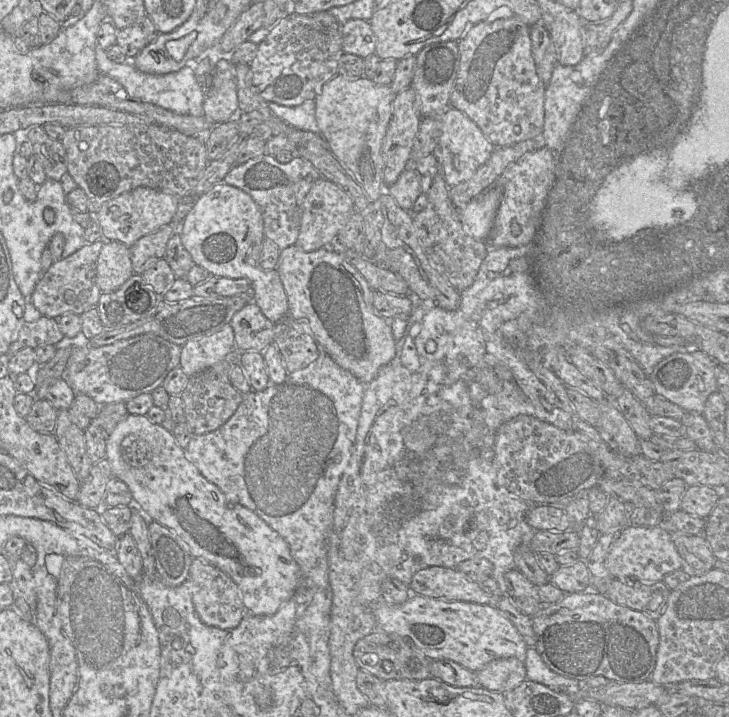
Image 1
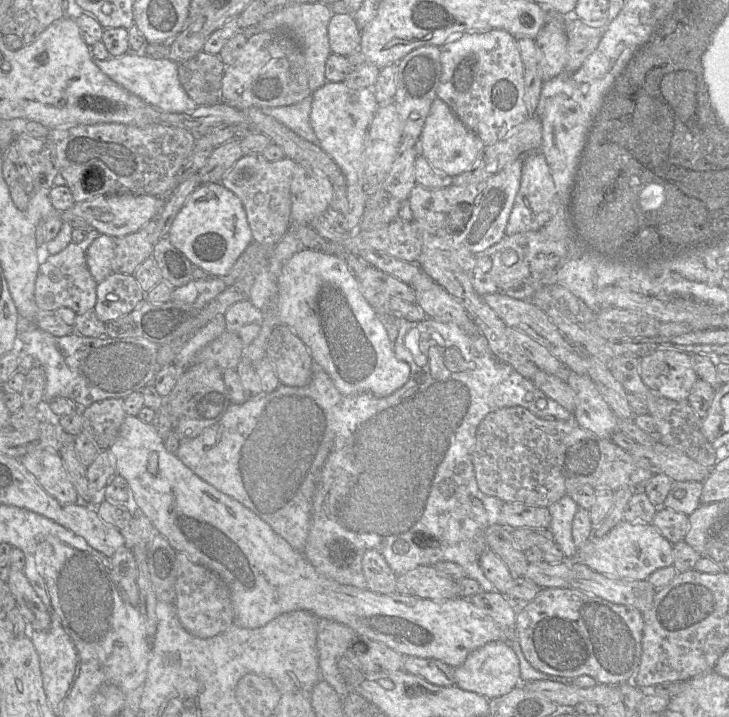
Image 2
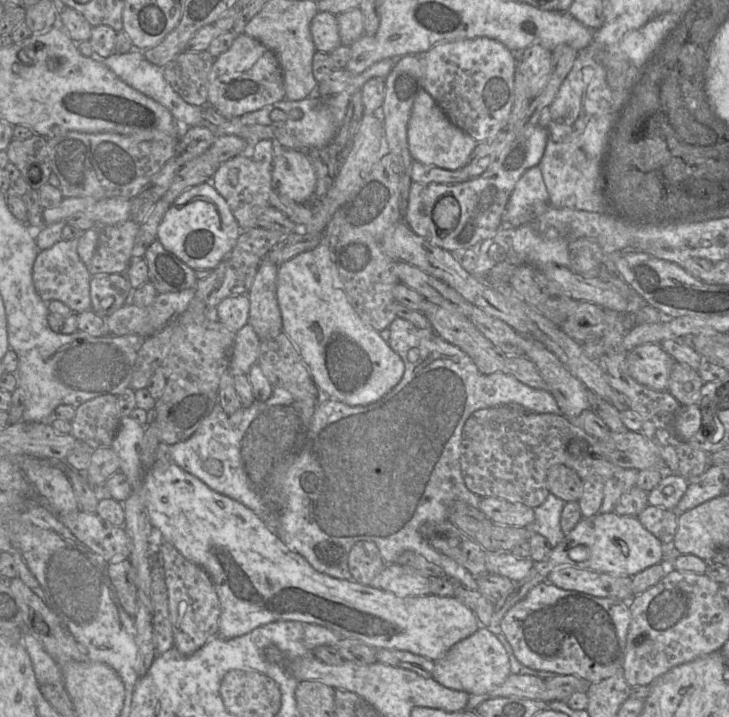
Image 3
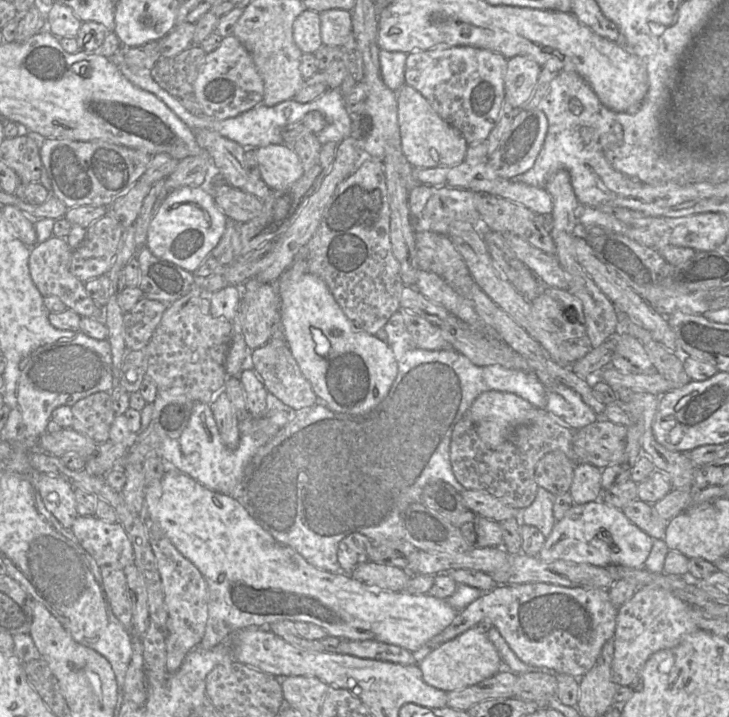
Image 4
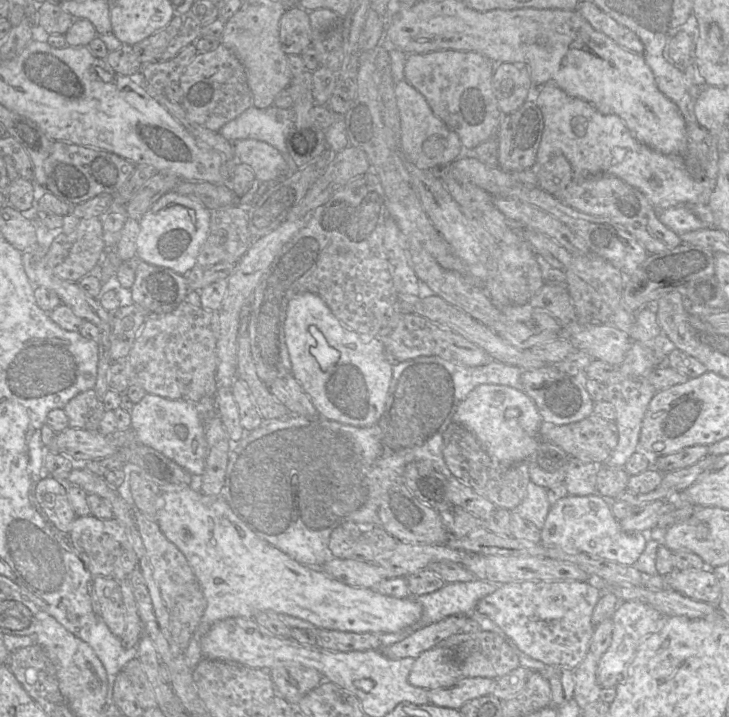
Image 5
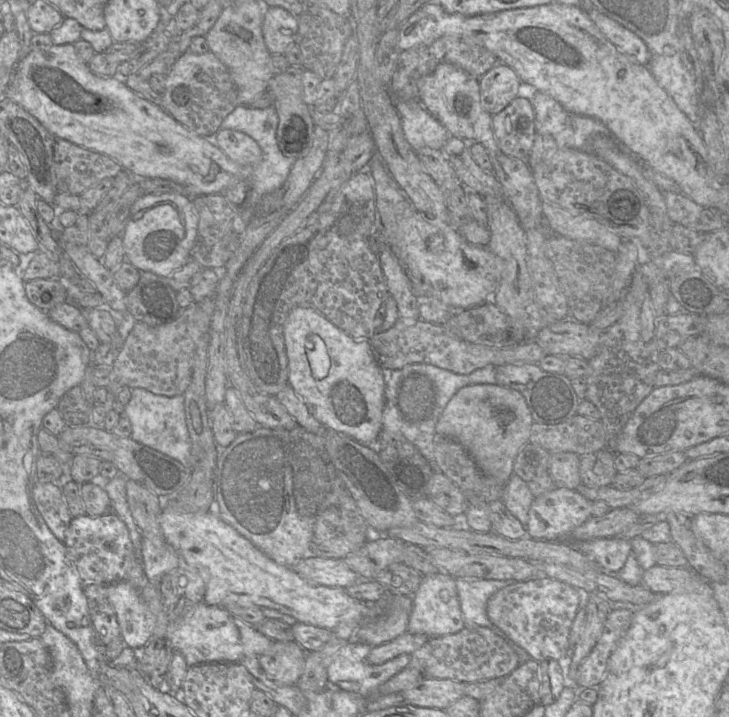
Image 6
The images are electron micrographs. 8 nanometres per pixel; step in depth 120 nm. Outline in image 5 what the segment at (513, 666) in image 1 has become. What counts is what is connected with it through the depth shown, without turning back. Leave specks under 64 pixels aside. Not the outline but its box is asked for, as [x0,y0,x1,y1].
[408,646,462,690]

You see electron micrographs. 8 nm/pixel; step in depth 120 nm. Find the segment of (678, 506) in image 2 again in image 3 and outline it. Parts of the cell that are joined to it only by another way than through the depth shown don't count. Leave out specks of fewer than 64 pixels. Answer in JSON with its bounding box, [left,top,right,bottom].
[647,472,689,510]

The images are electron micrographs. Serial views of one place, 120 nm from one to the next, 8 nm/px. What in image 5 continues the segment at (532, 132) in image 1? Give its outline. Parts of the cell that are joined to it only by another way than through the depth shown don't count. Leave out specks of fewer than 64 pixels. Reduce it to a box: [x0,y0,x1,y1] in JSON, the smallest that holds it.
[404,50,503,152]

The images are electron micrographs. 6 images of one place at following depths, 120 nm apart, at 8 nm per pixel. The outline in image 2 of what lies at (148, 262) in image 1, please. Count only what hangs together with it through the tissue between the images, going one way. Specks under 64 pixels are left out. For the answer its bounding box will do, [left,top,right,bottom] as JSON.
[112,219,161,275]

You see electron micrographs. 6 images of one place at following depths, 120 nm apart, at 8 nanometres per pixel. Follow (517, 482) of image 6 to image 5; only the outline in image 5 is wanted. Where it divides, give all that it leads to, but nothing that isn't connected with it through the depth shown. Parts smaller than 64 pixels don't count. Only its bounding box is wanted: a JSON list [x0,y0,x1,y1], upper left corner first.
[512,482,550,530]

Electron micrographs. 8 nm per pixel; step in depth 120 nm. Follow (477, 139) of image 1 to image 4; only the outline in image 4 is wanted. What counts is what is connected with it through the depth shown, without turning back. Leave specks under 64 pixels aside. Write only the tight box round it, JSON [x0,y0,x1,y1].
[396,84,469,168]

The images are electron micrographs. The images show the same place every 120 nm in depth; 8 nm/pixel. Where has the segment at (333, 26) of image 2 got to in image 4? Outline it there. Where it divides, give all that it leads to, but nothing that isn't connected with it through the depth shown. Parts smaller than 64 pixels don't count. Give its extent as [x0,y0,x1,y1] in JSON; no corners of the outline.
[293,9,322,54]

